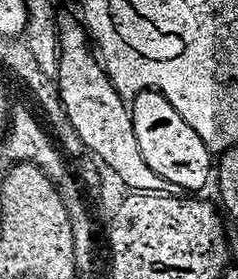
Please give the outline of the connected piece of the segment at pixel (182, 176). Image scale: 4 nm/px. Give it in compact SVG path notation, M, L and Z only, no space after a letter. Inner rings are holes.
M156 90L136 93L131 100L131 111L135 138L139 142L139 152L143 154L143 162L147 162L147 166L151 166L155 174L162 176L166 185L173 187L174 184L177 188L201 188L208 182L209 175L213 172L214 157L211 155L211 149L205 145L203 138L199 138L199 134L195 134L195 130L191 130L191 126L187 126L187 122L178 114L175 106L167 102L163 93Z

